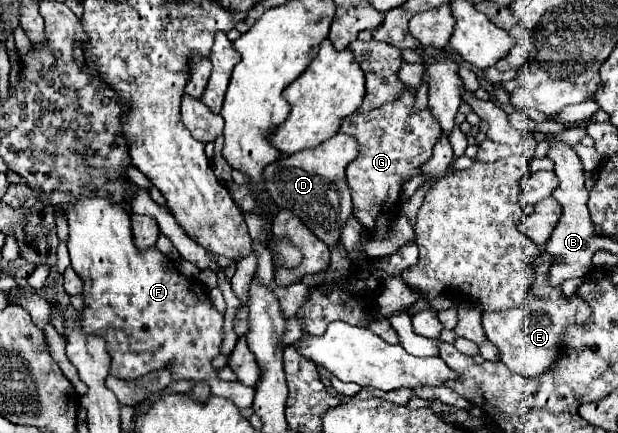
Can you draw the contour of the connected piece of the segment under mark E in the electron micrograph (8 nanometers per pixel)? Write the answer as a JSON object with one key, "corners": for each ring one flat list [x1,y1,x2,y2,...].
{"corners":[[546,252,534,256,534,282,528,286,526,302,522,302,522,306,500,312,484,312,482,316,486,338,500,350,500,360,512,372,526,378,544,374,544,370,554,366,564,350,564,336,570,326,588,326,592,322,592,310,586,300,578,296,564,296,560,288,548,284,550,262,554,262,554,258]]}

